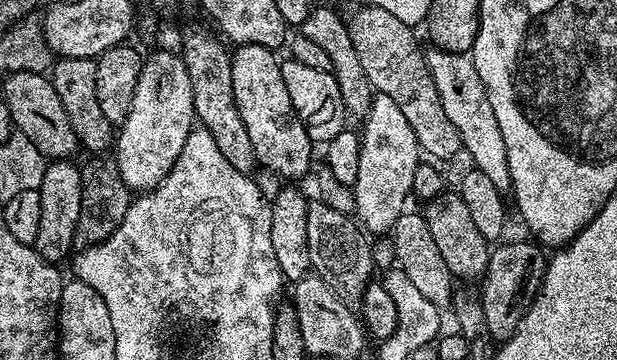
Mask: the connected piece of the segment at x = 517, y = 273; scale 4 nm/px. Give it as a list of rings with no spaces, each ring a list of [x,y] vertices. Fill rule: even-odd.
[[[512,240],[509,244],[497,243],[488,254],[488,265],[479,285],[481,288],[480,296],[478,292],[478,303],[482,306],[484,315],[484,331],[489,337],[492,335],[496,342],[509,340],[516,333],[524,311],[536,297],[544,280],[545,249],[539,243],[528,240]]]

